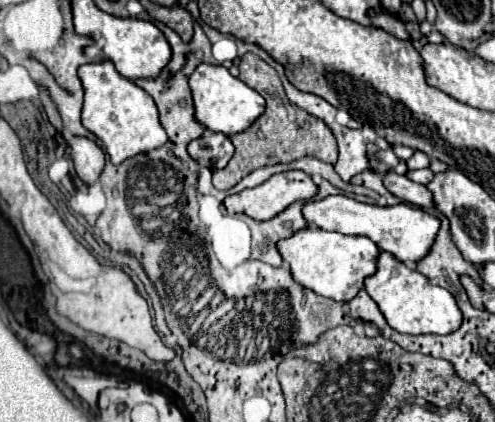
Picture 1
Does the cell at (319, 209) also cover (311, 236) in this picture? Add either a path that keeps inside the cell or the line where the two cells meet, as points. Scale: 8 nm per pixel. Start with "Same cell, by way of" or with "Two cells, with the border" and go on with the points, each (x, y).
Two cells, with the border (308, 225), (315, 225), (323, 230), (339, 232), (339, 234), (366, 236), (373, 240), (375, 244), (378, 244), (382, 251)

